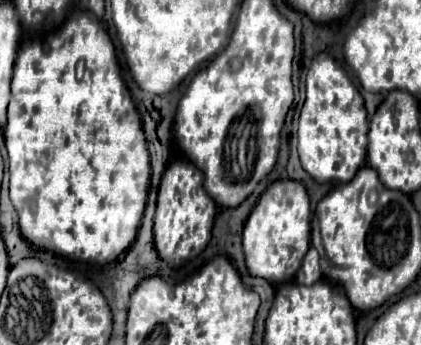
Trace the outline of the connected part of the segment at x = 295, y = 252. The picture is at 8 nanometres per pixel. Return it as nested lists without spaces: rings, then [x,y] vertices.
[[[275,180],[259,196],[243,228],[243,252],[249,274],[261,276],[271,284],[289,282],[295,278],[301,258],[309,248],[311,236],[311,206],[309,196],[299,180]]]

